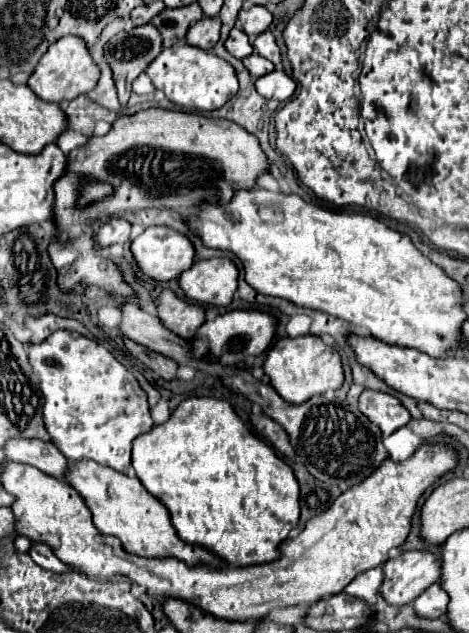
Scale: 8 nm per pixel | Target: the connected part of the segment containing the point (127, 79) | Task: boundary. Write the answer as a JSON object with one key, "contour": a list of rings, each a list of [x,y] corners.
{"contour":[[[152,24],[132,28],[130,32],[118,32],[108,40],[104,46],[104,56],[112,68],[122,106],[126,106],[130,98],[132,80],[138,78],[160,52],[162,38]]]}

